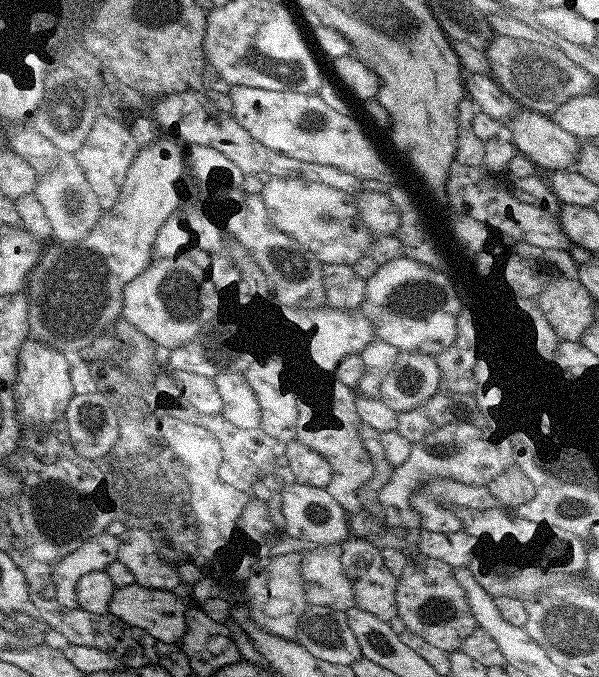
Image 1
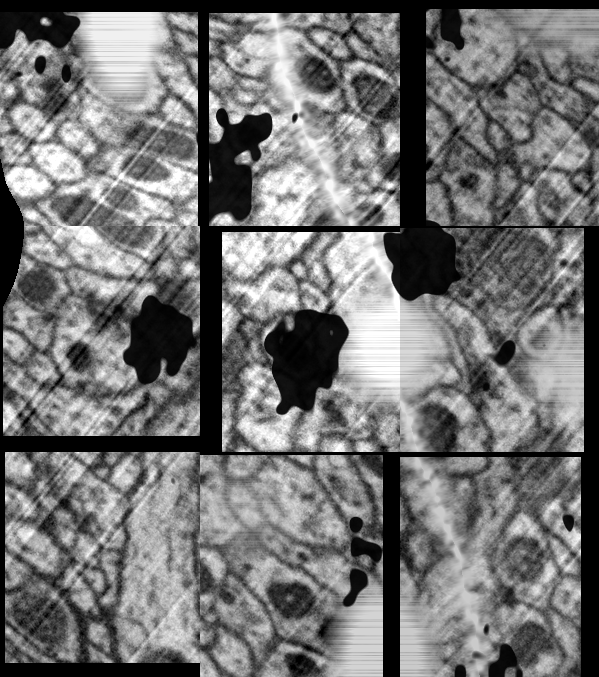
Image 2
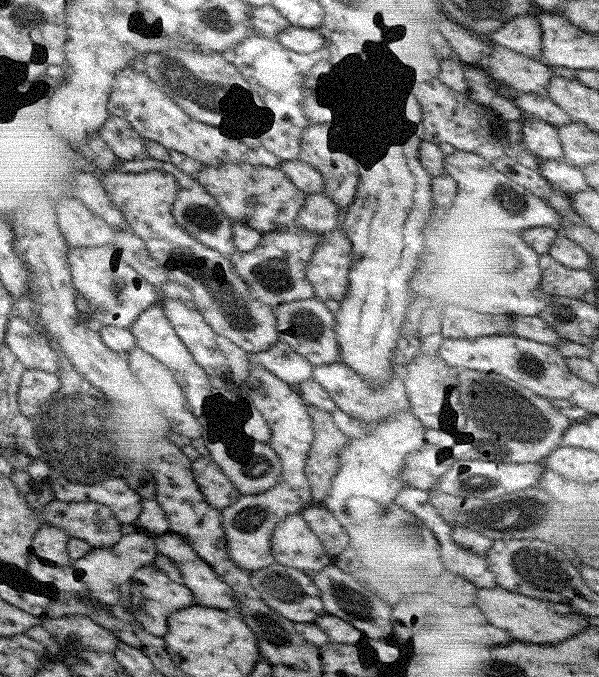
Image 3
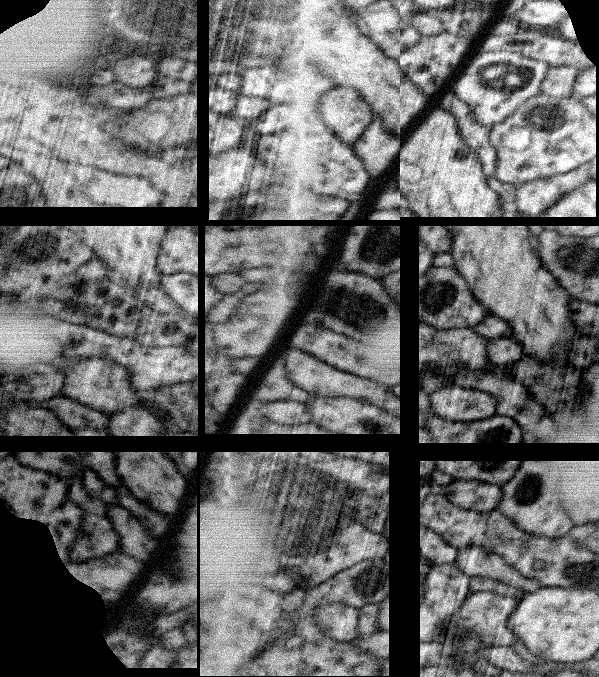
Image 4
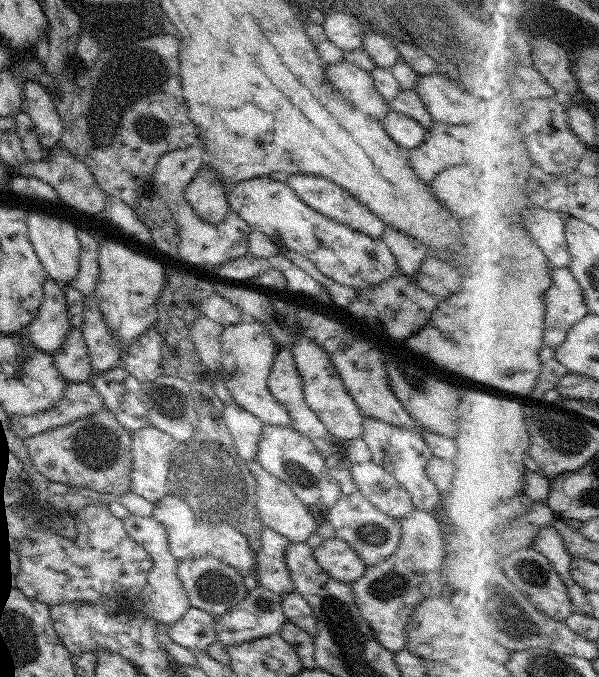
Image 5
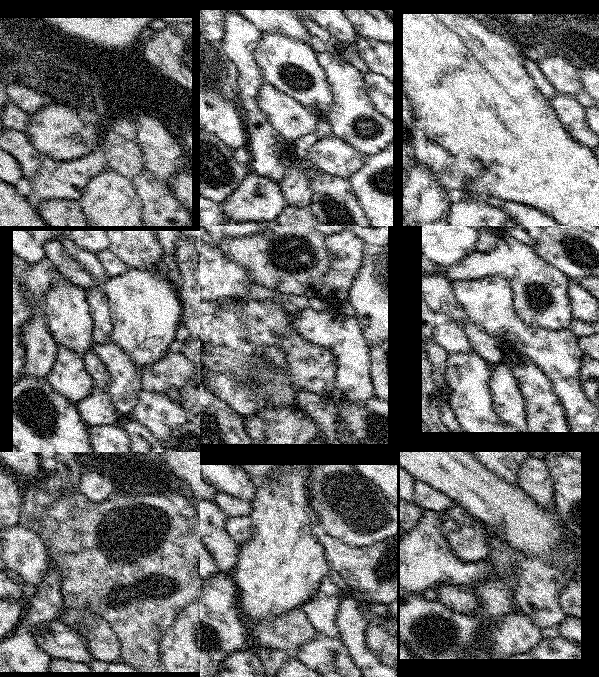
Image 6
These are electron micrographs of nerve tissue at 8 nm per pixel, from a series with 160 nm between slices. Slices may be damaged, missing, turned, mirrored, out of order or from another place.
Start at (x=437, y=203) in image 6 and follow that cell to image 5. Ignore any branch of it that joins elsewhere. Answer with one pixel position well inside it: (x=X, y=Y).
(x=206, y=194)

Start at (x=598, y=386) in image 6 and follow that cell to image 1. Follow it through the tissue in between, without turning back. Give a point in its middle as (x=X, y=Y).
(x=415, y=380)

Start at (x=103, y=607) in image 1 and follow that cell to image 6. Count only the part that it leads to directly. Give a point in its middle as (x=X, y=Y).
(x=343, y=335)

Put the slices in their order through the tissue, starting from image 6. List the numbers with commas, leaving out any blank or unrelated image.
6, 5, 4, 3, 2, 1

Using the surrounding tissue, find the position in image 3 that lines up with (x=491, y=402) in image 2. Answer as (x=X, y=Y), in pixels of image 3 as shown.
(x=65, y=312)

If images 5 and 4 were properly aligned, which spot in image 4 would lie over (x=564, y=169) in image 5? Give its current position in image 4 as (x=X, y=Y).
(x=423, y=48)

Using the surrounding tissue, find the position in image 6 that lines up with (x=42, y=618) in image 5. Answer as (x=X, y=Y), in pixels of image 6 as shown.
(x=230, y=417)

